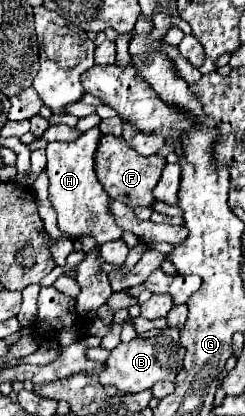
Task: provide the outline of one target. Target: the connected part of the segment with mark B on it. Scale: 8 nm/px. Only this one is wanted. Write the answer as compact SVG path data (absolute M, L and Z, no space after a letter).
M165 329L155 337L135 337L129 343L119 343L109 359L105 361L105 369L99 375L99 381L103 385L113 385L115 389L123 393L139 393L143 389L151 389L157 381L175 381L179 369L183 369L183 357L185 349L179 343L179 331L177 329Z

